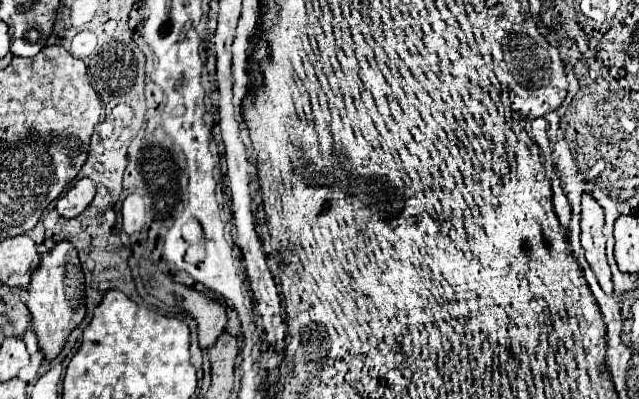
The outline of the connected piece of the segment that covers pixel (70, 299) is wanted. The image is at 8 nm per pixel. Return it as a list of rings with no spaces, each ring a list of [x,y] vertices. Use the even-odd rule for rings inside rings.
[[[69,241],[57,243],[51,251],[47,251],[41,259],[37,273],[33,273],[33,281],[29,283],[27,307],[31,311],[33,331],[37,335],[43,359],[53,361],[67,343],[71,331],[81,325],[85,319],[85,279],[81,271],[81,263],[77,257],[77,249]]]

